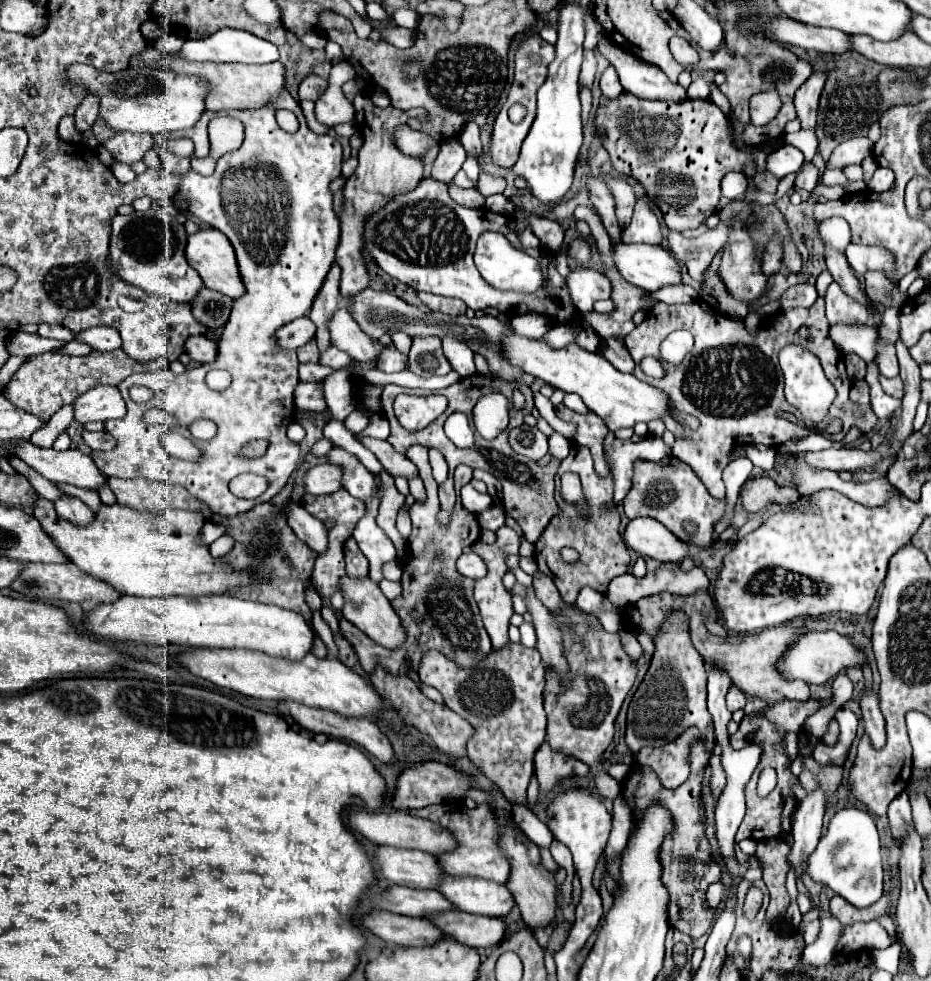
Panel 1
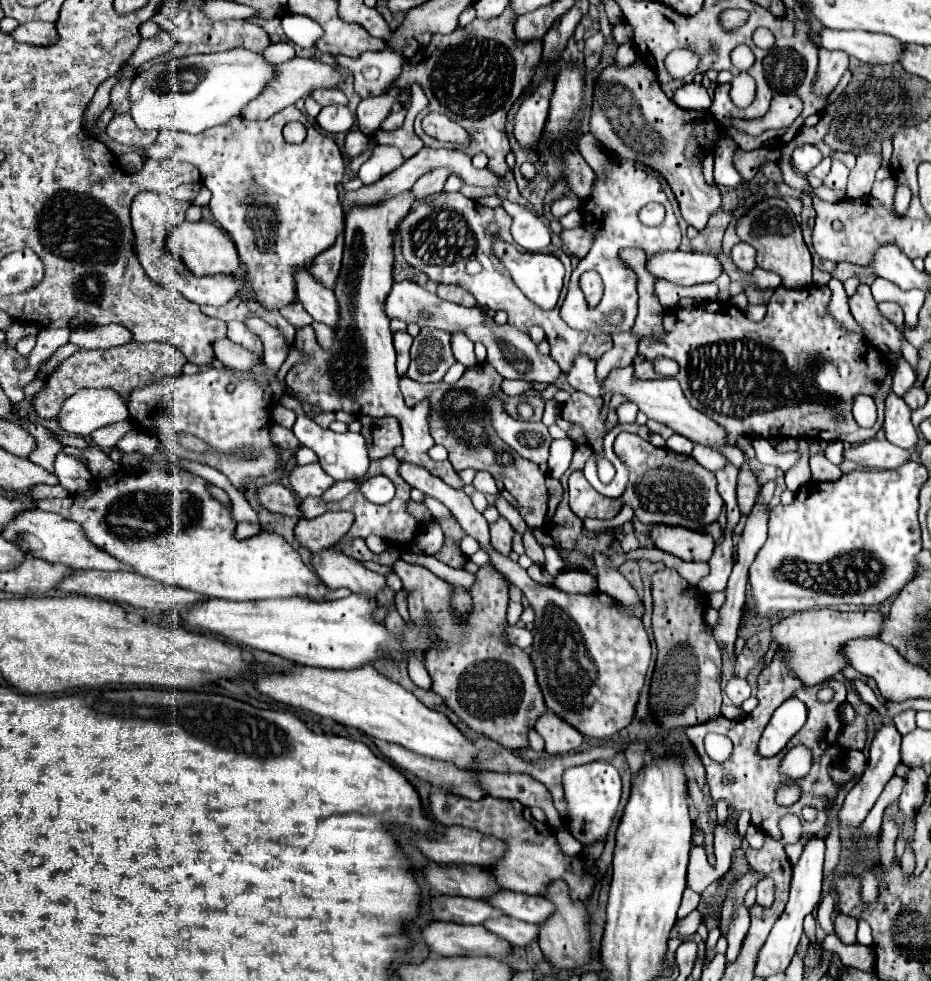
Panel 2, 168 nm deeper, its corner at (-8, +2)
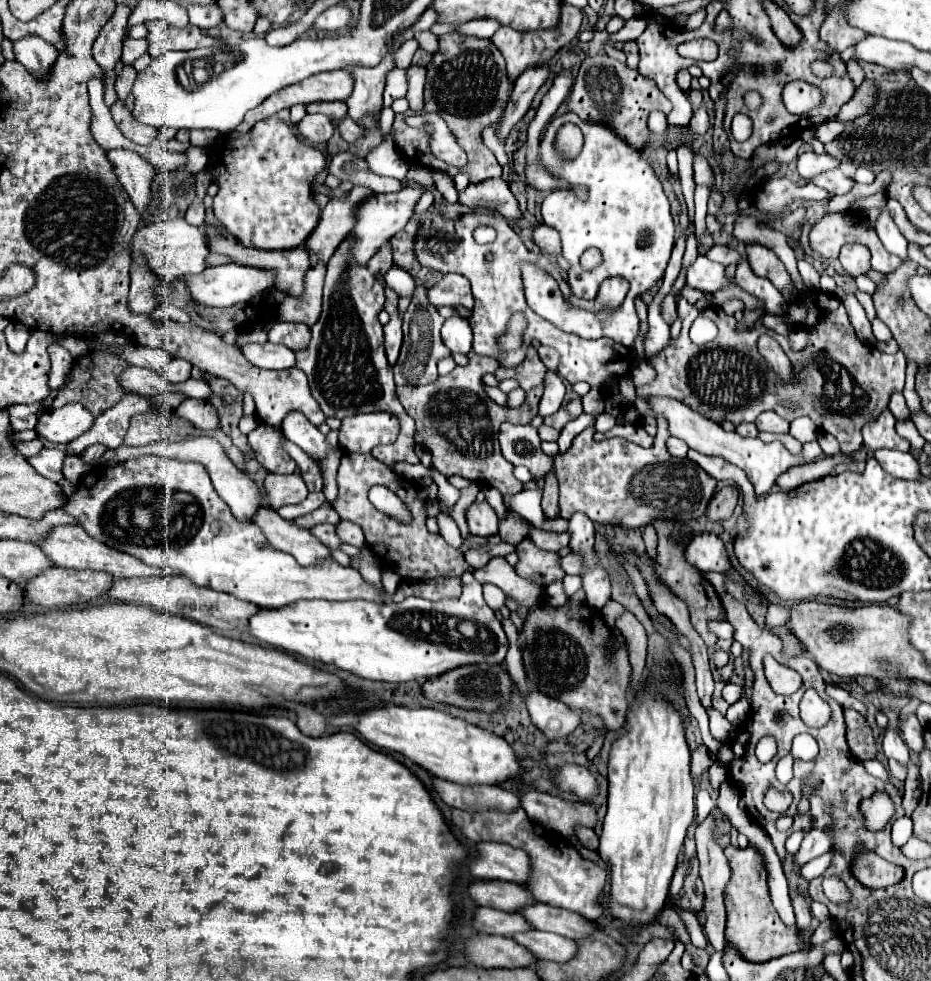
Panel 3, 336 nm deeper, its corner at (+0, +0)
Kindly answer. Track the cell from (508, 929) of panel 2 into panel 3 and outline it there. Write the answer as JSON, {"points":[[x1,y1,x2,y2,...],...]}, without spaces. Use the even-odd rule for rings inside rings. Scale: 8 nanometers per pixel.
{"points":[[526,930,512,936,520,946,530,950,536,958,554,958,556,962,566,962,566,958,574,956,574,940,564,936,542,932,542,930]]}

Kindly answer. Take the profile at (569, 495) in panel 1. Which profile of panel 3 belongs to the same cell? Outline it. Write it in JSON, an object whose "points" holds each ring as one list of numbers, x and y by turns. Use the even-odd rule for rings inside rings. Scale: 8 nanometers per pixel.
{"points":[[638,398,638,411,643,417,651,415,658,423,654,446,644,450,624,438,608,438,594,442,592,432,578,434,568,448,554,460,560,480,560,514,570,518,574,512,586,514,592,522,622,526,628,530,652,524,654,520,698,520,714,496,716,480,708,476,698,464,680,460,668,454,666,419,646,406,648,398]]}

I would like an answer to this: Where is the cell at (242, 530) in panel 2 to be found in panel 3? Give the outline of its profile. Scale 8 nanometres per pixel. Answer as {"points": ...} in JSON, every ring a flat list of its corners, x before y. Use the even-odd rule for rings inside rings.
{"points":[[196,436,196,438,186,438,182,442,158,442,158,444,148,444,148,446,138,446,138,448,130,448,126,444,122,444,120,448,116,450,106,450,102,454,102,458,98,460,98,464,104,464,104,466,114,466,114,464,120,464,120,462,126,462,130,458,138,458,138,456,144,456,144,454,160,454,160,456,172,456,172,458,178,458,178,460,192,460,192,462,202,462,208,472,210,472,210,478,212,478,212,484,214,488,218,490,218,494,224,498,224,502,230,506,234,518,238,522,250,522,252,516,258,512,260,504,262,504,262,492,258,488,258,484,248,478,244,472,240,472,232,462,230,458,224,454,222,446,210,438,210,436]]}

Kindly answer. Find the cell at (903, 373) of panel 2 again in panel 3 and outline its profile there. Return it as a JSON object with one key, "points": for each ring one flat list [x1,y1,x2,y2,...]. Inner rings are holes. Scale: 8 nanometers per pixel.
{"points":[[892,392,888,408,892,410,892,414,894,414,898,420,902,420,902,418,908,418,908,416,910,416,910,410,908,410,908,406,906,406,906,400,904,400,902,392]]}

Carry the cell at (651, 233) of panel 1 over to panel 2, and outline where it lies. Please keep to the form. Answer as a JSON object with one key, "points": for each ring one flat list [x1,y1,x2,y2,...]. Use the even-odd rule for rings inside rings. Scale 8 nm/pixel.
{"points":[[612,156,612,166,604,174,596,174,596,184,590,194,590,198,560,198,552,204,552,216,560,218,568,212,578,210,584,218,584,228,592,230,594,242,584,260,578,262,578,266,572,272,572,282,578,282,580,274,586,270,596,270,604,280,604,296,598,306,590,308,588,304,580,312,580,316,574,318,574,328,578,330,590,330,590,332,626,332,632,330,636,314,638,314,638,294,636,294,636,272,624,264,620,258,620,250,624,246,640,248,644,250,646,258,666,252,666,250,678,250,682,240,680,226,676,220,676,214,672,210,672,204,666,198,666,192,662,190,662,184,656,176,648,176,642,168,636,166,634,160,622,160,620,156],[648,202,662,202,666,208,666,218,660,226,648,228,638,220,640,208,644,208],[620,308,624,312,624,322,620,326,606,326,604,318,614,310]]}

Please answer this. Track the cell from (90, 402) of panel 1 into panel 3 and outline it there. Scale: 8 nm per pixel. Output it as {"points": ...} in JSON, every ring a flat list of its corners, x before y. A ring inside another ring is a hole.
{"points":[[70,402,62,408,48,410,38,418,36,432,40,438,48,442,72,442,84,432,90,430,94,424,94,416,88,408,84,408,80,402]]}

